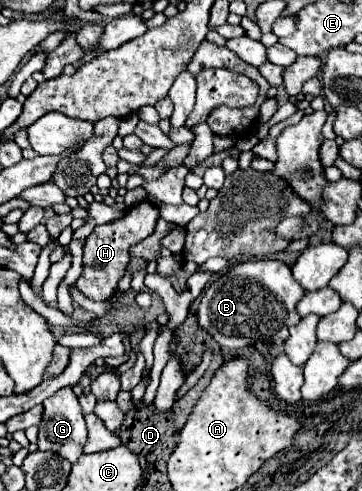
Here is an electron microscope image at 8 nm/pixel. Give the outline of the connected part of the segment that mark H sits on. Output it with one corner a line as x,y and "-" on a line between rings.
135,204
121,218
97,226
85,240
85,252
83,252
85,268
81,278
77,280
77,288
91,300
107,300
115,292
117,282
127,268
127,248
151,236
157,218
159,218
159,210
153,204

